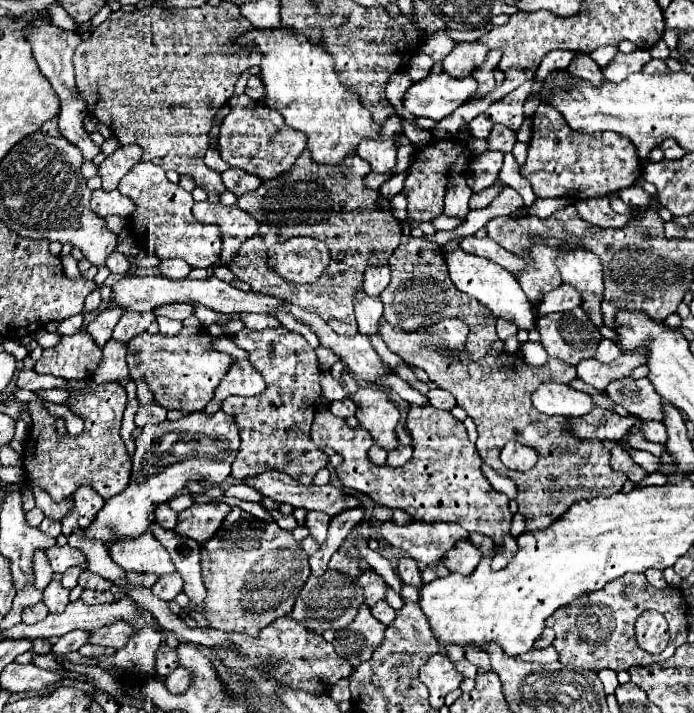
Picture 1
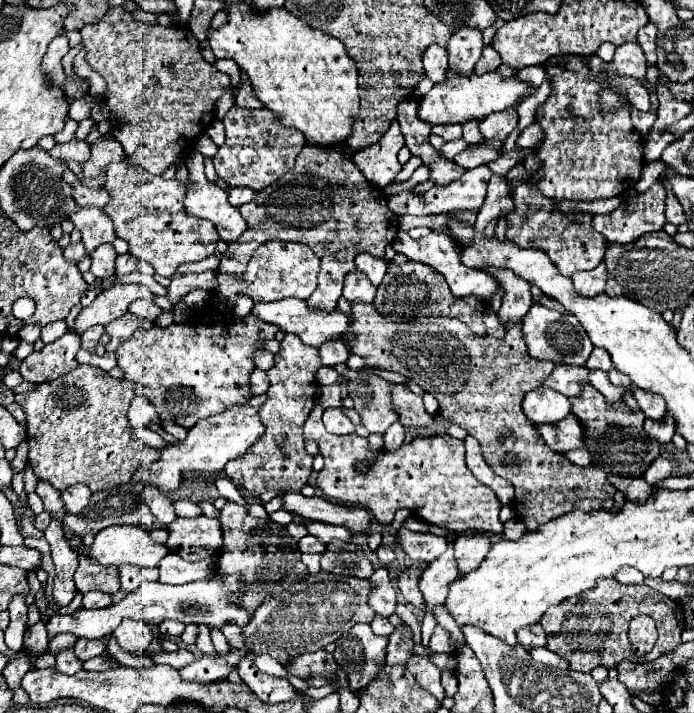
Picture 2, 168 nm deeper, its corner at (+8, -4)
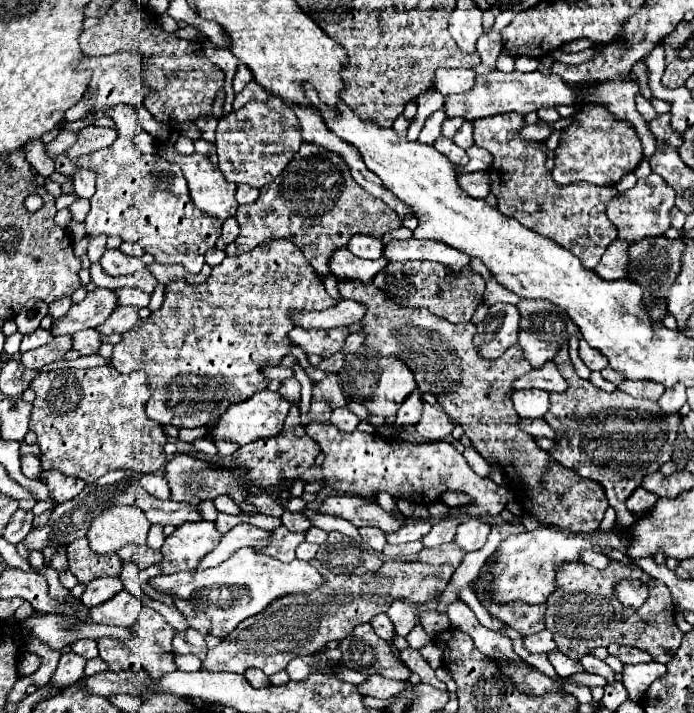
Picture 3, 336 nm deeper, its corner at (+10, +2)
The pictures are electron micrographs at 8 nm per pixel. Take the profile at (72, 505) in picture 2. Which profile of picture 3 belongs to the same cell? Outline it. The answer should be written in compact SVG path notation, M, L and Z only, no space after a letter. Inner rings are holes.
M45 471L41 481L49 487L49 493L57 503L65 503L65 501L77 497L81 493L81 489L85 487L85 481L81 481L77 477L67 477L57 471Z

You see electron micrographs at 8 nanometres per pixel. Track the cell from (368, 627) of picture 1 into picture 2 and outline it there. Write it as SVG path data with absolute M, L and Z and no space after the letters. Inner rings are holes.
M367 623L355 625L335 645L335 661L347 673L351 691L359 691L369 685L385 667L387 637L375 635Z

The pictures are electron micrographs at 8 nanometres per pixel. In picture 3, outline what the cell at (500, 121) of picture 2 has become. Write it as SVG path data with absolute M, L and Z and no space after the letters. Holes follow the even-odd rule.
M503 113L503 115L493 115L485 117L481 121L473 121L473 135L475 135L475 145L487 149L493 155L493 165L489 167L491 173L491 193L497 197L497 207L501 209L501 213L511 215L513 219L517 219L523 227L553 239L555 243L559 243L561 247L573 251L583 263L587 263L587 269L593 269L601 255L605 253L605 249L617 239L617 229L615 225L605 217L605 207L607 201L613 199L617 195L615 187L597 187L597 185L589 185L589 183L573 183L567 187L555 185L551 179L551 173L545 169L545 149L541 149L541 145L537 141L525 141L517 135L517 131L525 125L523 115L519 113Z

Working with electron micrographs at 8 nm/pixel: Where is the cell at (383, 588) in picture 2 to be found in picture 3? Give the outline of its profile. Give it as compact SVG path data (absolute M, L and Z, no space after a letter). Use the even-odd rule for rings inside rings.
M399 599L393 601L387 615L393 621L393 625L397 627L399 637L407 637L409 631L415 627L415 609L411 605L407 605L405 601L399 601Z

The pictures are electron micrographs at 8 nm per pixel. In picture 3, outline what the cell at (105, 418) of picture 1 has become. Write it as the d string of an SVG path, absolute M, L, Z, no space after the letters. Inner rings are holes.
M101 365L93 369L55 369L47 373L39 373L29 389L35 391L33 411L31 411L31 431L37 433L37 445L41 449L41 463L45 471L61 471L71 477L79 477L85 483L93 483L103 477L109 469L133 469L151 473L165 465L163 445L167 437L157 425L157 421L149 419L145 413L145 403L151 397L149 381L145 373L135 371L129 375L121 375L111 365Z

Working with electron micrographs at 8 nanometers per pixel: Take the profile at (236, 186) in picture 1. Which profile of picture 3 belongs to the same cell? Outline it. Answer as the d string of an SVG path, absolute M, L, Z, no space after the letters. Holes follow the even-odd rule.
M239 185L235 197L239 203L255 203L259 197L259 189L253 189L251 185Z

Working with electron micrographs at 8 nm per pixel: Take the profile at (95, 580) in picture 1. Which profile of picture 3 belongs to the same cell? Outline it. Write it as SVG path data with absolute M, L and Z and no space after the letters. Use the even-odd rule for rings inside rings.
M85 537L73 541L67 547L67 559L69 559L69 571L77 577L81 585L87 585L97 577L107 577L107 575L119 577L123 569L123 563L115 553L109 555L93 553Z

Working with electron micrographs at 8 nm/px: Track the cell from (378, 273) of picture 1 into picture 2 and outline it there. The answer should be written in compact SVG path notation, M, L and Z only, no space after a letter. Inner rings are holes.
M359 253L355 257L355 267L361 269L371 279L371 283L379 285L383 275L385 275L385 271L387 271L387 261L381 259L381 257L375 257L371 253Z

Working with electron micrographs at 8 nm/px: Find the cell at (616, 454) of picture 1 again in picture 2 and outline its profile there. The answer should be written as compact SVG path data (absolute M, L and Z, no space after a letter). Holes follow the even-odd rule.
M609 475L609 481L617 491L625 495L627 501L633 503L645 503L653 493L653 487L649 487L645 479L617 479L615 475Z

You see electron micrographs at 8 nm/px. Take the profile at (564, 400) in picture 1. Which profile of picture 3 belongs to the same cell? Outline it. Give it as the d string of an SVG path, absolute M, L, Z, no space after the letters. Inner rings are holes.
M519 389L513 393L513 405L519 417L543 417L549 411L549 393L541 389Z

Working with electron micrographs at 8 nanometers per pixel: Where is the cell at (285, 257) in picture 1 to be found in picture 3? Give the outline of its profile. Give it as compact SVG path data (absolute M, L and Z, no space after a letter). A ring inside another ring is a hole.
M271 239L239 257L225 257L221 265L212 268L210 277L201 285L171 281L163 307L147 319L137 321L137 325L123 335L115 345L111 365L121 373L145 371L151 387L147 415L153 421L175 425L179 429L209 425L227 409L227 405L245 401L267 387L269 379L263 377L261 369L279 365L281 357L287 355L287 333L293 329L293 323L287 319L289 309L321 311L335 303L337 301L329 297L309 261L305 261L301 249L287 239ZM209 285L221 285L221 289L213 291Z

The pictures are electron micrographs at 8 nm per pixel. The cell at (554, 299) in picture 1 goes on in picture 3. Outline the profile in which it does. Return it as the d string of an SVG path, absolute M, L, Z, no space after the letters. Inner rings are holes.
M615 239L605 255L601 257L597 269L593 269L601 279L607 279L607 281L613 281L613 279L623 279L625 277L625 267L627 267L627 247L629 243L621 241L621 239Z

